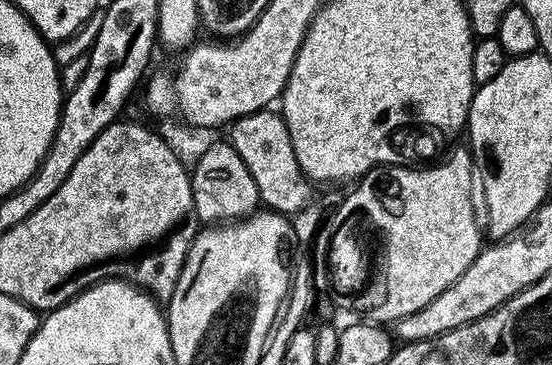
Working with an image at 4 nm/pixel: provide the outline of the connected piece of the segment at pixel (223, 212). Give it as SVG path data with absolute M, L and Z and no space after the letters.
M231 142L212 143L198 158L190 175L194 190L194 210L201 225L219 226L225 222L243 220L261 207L258 186L254 186L254 178L250 170L246 170L246 162L242 162L242 157L238 150L234 150Z

